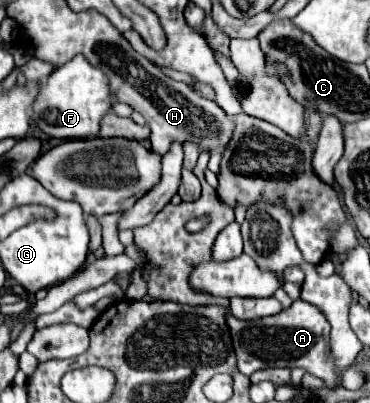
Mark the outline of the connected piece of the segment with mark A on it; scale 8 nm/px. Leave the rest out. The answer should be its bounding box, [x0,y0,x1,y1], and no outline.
[226,299,342,387]

